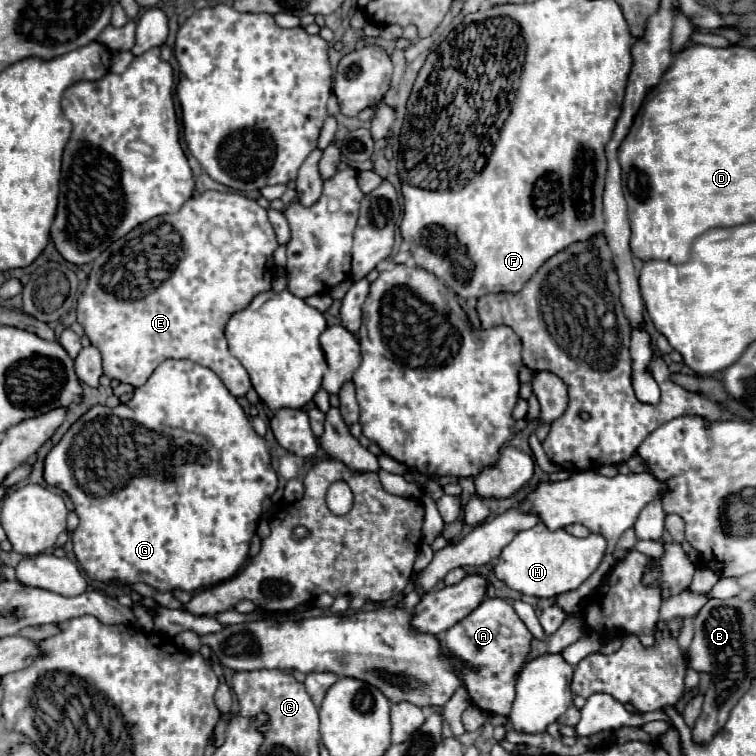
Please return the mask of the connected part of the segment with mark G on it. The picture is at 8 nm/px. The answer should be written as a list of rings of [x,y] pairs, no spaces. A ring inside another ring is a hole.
[[[189,359],[163,361],[147,379],[147,383],[139,387],[139,393],[135,393],[135,403],[119,405],[115,409],[105,407],[105,405],[91,407],[77,423],[71,425],[71,429],[63,435],[63,439],[49,451],[45,459],[45,481],[49,485],[55,485],[57,489],[63,489],[75,505],[75,513],[79,515],[79,525],[71,537],[73,551],[81,569],[93,581],[99,581],[105,585],[145,583],[161,593],[175,591],[175,589],[193,593],[197,589],[213,587],[215,583],[223,583],[229,577],[233,577],[247,559],[249,543],[257,531],[259,515],[263,509],[263,499],[273,495],[277,489],[277,473],[271,467],[271,457],[269,457],[265,439],[253,431],[251,423],[247,421],[245,411],[241,409],[237,399],[227,391],[223,381],[211,369],[197,365]]]

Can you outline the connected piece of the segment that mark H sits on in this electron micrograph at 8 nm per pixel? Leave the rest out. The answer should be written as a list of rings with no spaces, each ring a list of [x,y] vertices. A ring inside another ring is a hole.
[[[539,523],[527,531],[517,533],[515,539],[501,551],[495,575],[523,595],[555,597],[559,593],[577,589],[599,567],[605,551],[607,541],[597,533],[579,539],[565,529],[551,531],[543,523]]]

